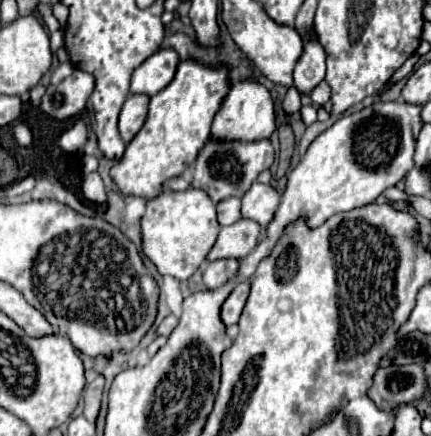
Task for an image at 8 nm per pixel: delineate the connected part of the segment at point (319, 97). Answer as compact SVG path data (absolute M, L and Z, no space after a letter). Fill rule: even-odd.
M322 81L322 83L312 91L310 99L312 99L316 105L320 105L320 107L322 107L322 105L330 99L330 87L328 87L328 83L326 83L326 81Z

